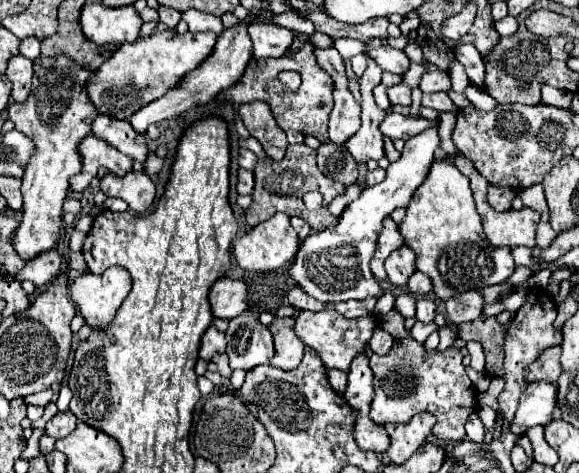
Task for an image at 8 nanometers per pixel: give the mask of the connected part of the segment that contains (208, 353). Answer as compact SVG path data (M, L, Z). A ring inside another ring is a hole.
M214 325L204 333L202 337L202 347L200 347L200 359L212 361L216 353L224 353L226 349L226 337L222 331L218 331Z

